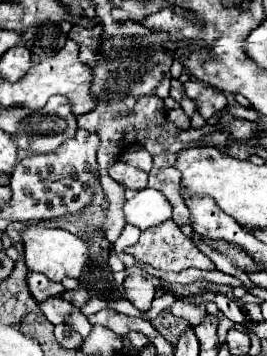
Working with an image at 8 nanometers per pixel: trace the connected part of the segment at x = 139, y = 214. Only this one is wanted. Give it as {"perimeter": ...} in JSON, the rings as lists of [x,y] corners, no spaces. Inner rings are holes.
{"perimeter":[[[143,189],[137,191],[135,197],[125,201],[123,215],[125,215],[125,223],[145,231],[171,217],[171,203],[159,191]]]}

